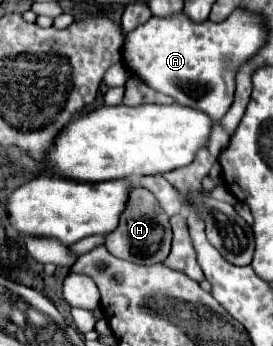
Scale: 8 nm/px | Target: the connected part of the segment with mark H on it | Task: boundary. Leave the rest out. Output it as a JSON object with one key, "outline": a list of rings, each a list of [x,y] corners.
{"outline":[[[131,187],[129,191],[129,199],[127,199],[127,207],[121,213],[119,219],[119,227],[111,233],[105,235],[105,247],[111,255],[119,257],[119,259],[129,259],[135,261],[139,265],[153,265],[153,263],[161,263],[169,249],[171,249],[171,225],[169,225],[169,217],[165,211],[155,211],[159,205],[159,201],[155,199],[155,195],[151,191],[147,191],[145,187]]]}

